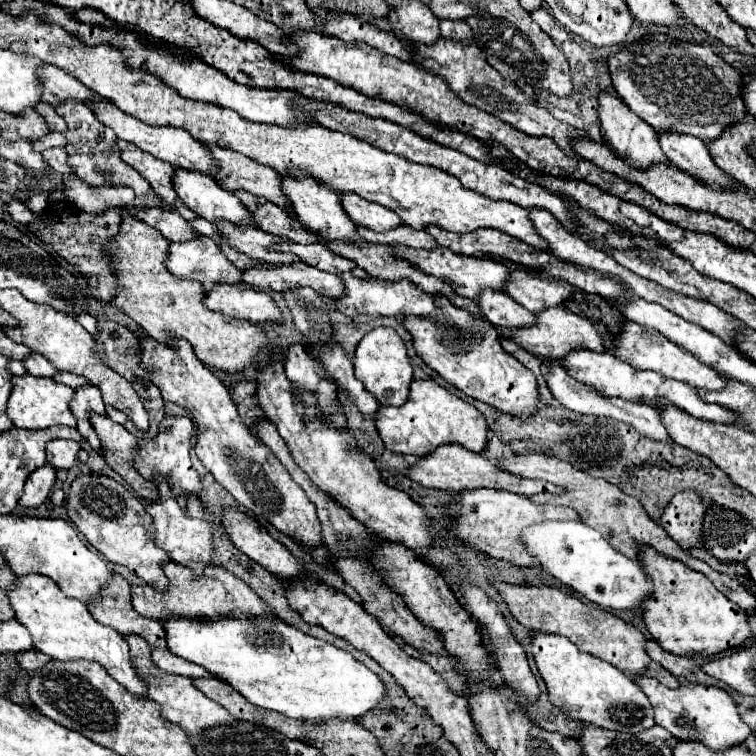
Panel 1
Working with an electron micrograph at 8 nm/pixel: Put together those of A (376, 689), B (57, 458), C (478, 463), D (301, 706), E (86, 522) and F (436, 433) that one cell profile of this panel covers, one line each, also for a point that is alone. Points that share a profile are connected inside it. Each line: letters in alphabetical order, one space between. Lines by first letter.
A D
B
C
E
F

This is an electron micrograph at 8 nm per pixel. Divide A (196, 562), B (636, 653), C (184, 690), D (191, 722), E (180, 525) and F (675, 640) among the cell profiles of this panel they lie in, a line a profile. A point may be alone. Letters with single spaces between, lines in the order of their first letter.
A E
B
C D
F

